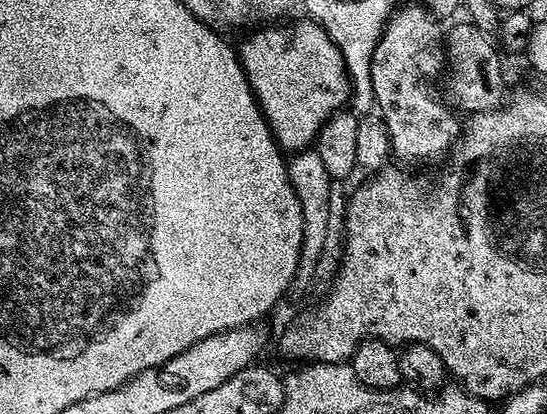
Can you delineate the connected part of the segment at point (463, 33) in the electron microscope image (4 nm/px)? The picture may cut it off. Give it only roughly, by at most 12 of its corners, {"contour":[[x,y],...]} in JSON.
{"contour":[[469,21],[445,36],[449,98],[466,113],[507,98],[499,48]]}

